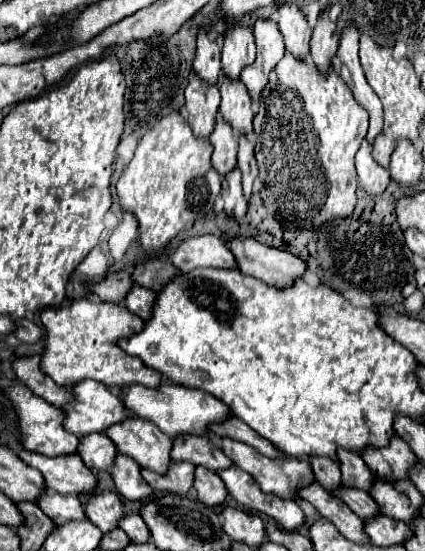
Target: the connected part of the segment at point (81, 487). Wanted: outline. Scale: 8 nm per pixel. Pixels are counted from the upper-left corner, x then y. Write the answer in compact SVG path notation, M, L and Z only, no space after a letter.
M20 451L20 459L44 475L48 491L56 491L60 495L80 495L92 493L98 485L96 473L84 467L80 455L46 457L32 451Z

